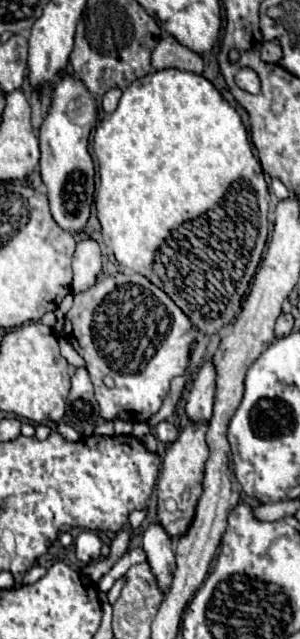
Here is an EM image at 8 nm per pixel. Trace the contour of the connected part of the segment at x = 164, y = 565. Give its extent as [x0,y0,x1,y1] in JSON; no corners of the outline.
[143,524,175,594]

